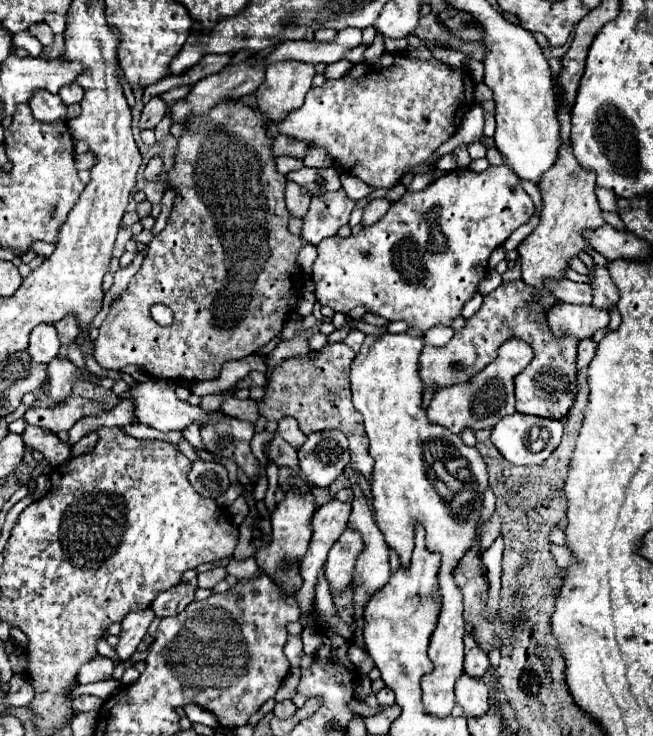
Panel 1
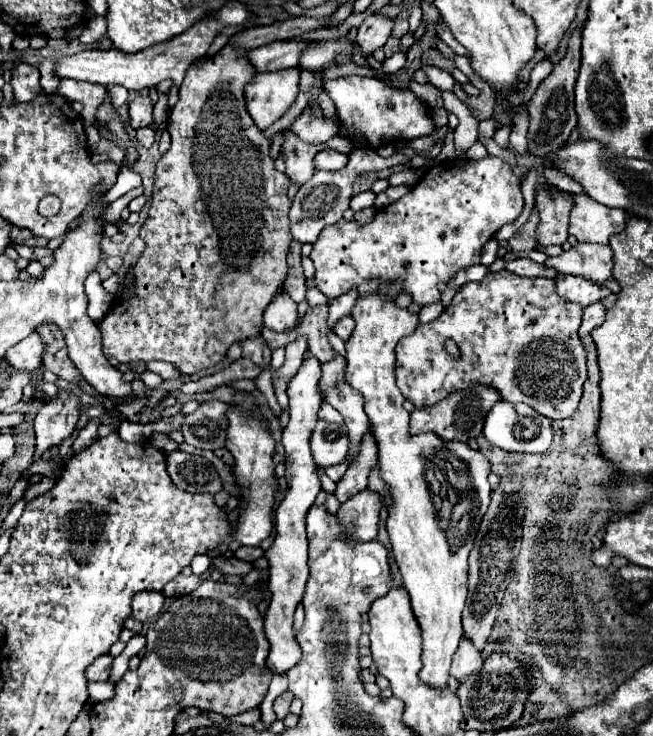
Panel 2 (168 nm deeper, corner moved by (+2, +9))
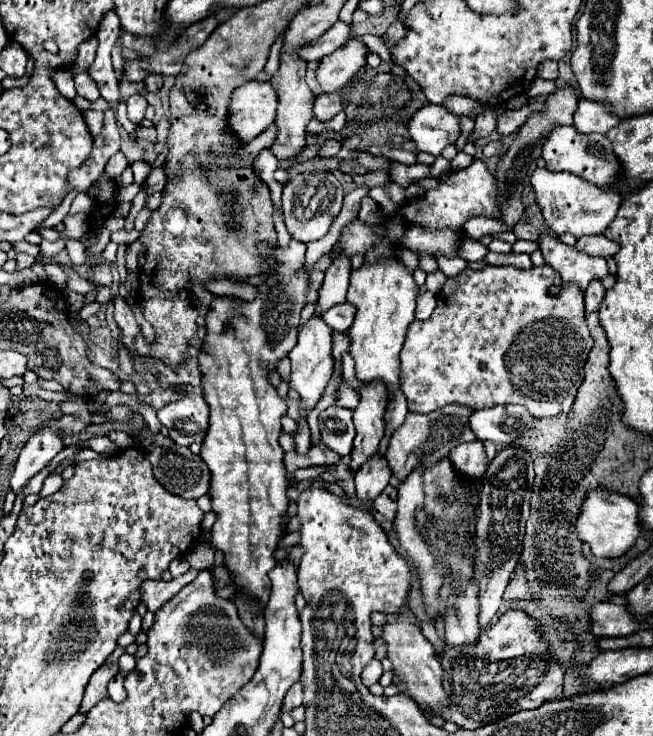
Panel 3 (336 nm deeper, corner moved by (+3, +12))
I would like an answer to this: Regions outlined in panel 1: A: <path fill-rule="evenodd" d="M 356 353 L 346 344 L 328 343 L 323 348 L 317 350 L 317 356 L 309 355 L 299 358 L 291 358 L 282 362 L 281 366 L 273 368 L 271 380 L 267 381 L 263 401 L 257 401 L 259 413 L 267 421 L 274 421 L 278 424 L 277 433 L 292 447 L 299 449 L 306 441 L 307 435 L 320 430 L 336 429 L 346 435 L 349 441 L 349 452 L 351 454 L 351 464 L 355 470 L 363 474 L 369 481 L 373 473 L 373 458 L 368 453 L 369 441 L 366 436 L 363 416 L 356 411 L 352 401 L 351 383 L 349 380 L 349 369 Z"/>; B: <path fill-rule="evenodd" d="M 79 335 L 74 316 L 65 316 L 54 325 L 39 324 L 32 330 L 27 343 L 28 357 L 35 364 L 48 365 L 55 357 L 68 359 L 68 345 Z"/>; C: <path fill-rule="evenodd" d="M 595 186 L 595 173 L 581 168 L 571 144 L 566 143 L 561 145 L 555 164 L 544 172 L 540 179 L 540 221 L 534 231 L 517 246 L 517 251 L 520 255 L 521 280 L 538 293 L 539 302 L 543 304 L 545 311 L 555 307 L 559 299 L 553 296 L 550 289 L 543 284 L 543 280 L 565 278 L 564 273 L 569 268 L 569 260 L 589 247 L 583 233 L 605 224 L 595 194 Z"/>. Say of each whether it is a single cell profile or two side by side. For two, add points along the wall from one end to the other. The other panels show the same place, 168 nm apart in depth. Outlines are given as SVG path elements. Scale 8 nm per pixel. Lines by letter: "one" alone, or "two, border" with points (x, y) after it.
A: two, border (276, 422), (284, 415), (290, 415), (306, 435)
B: two, border (54, 325), (53, 327), (59, 341), (57, 356)
C: one

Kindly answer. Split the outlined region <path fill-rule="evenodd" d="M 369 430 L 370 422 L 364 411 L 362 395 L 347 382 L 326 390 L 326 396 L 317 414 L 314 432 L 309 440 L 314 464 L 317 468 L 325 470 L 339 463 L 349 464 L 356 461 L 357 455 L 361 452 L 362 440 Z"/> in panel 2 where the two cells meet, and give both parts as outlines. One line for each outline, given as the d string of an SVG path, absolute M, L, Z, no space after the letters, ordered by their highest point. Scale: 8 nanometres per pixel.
M342 382L330 390L326 390L325 401L332 405L342 418L347 427L347 464L356 461L361 452L362 440L365 433L370 430L370 422L367 420L363 407L363 397L357 393L350 384Z
M325 399L317 414L317 423L310 437L314 464L326 469L346 460L347 427L342 415Z

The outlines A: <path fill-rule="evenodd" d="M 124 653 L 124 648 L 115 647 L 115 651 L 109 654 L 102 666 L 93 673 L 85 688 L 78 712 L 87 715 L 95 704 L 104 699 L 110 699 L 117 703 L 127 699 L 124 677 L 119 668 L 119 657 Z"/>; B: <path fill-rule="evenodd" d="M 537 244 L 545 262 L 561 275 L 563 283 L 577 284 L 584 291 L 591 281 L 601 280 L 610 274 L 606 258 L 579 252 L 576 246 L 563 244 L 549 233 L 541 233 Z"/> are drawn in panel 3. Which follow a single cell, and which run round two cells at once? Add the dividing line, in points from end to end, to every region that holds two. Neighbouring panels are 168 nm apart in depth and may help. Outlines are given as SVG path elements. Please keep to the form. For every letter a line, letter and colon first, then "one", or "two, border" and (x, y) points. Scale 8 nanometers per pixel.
A: two, border (119, 673), (108, 682), (108, 698)
B: one

